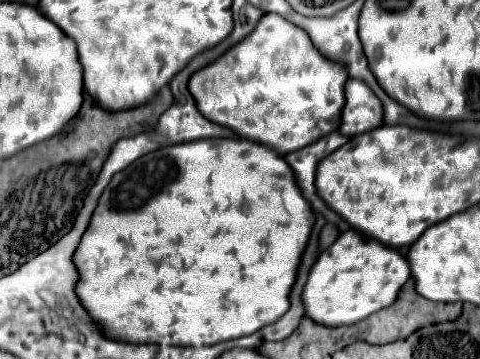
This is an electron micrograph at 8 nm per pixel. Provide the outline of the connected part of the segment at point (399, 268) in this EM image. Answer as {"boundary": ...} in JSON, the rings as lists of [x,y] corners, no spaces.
{"boundary":[[[347,230],[335,240],[331,248],[321,252],[317,264],[311,268],[303,290],[303,304],[307,316],[317,324],[355,324],[373,312],[391,306],[409,276],[409,262],[399,250],[379,244],[357,230]]]}

